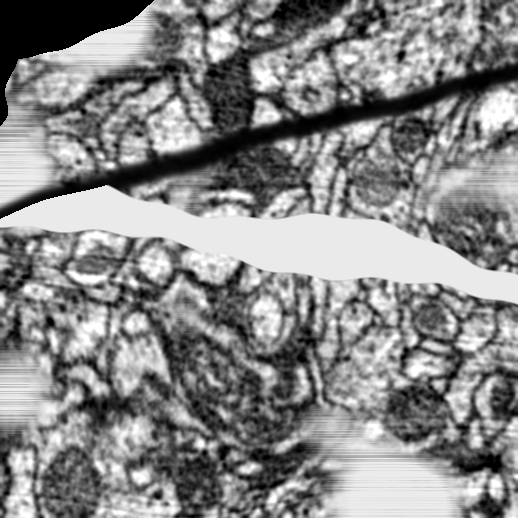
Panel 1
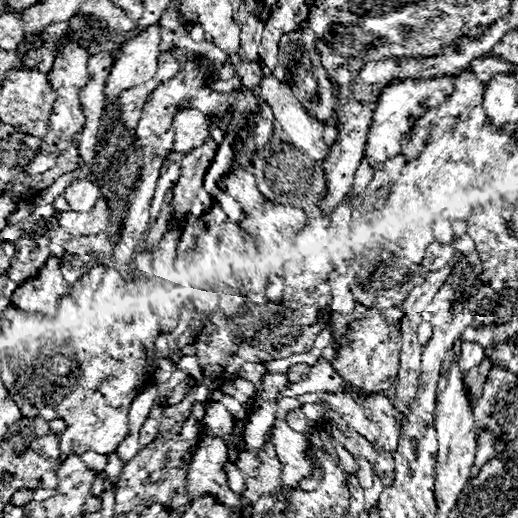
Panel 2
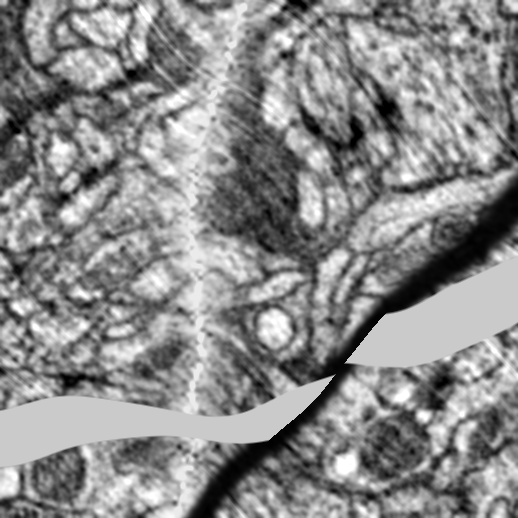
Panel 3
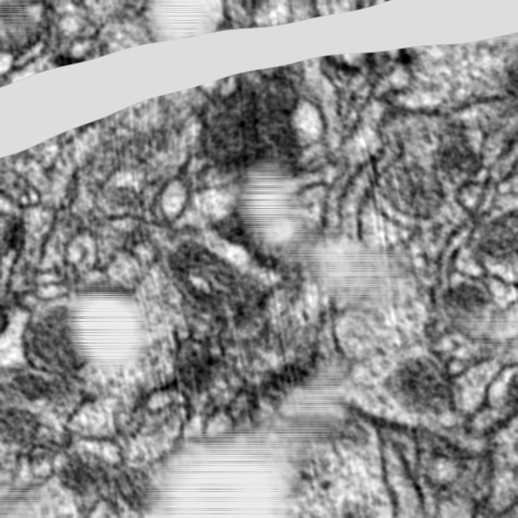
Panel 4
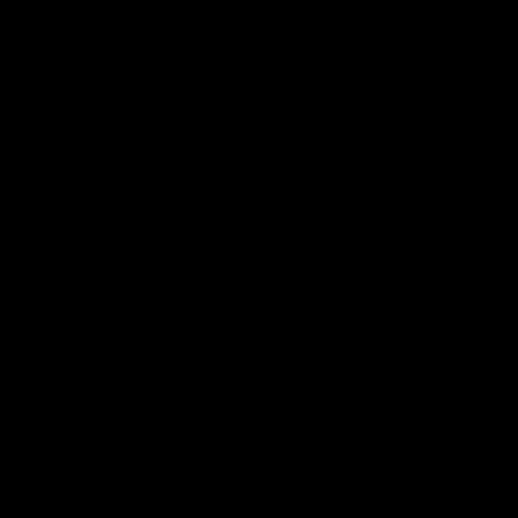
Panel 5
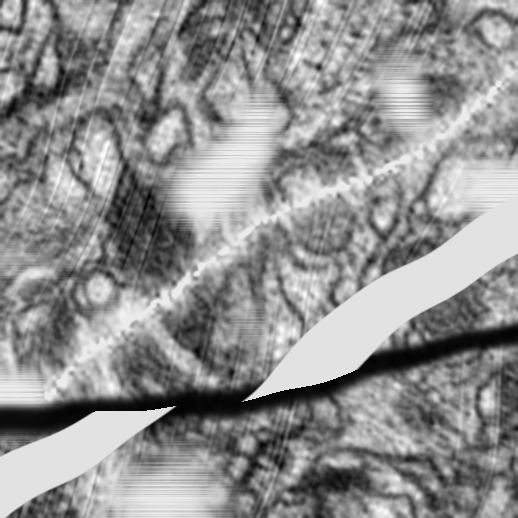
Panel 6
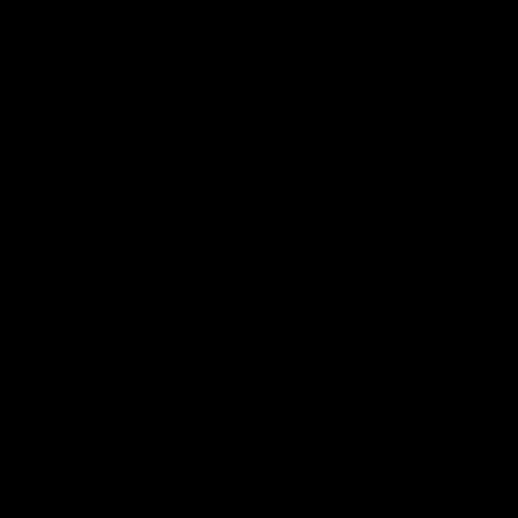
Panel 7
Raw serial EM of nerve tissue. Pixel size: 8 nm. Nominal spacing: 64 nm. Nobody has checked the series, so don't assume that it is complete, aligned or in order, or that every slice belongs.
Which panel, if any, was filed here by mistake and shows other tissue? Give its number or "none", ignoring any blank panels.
none

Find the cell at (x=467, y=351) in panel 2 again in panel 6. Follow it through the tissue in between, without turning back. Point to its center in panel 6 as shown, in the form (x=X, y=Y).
(x=494, y=432)

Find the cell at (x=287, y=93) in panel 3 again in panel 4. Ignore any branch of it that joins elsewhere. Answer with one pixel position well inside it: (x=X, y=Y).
(x=275, y=10)

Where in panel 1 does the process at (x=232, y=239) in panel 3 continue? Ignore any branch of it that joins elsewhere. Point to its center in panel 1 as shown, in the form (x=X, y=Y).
(x=210, y=263)

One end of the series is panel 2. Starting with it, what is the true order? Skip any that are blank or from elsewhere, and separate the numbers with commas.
2, 6, 4, 1, 3

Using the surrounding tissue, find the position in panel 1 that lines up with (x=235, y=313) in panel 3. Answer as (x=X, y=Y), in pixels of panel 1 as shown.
(x=231, y=314)

